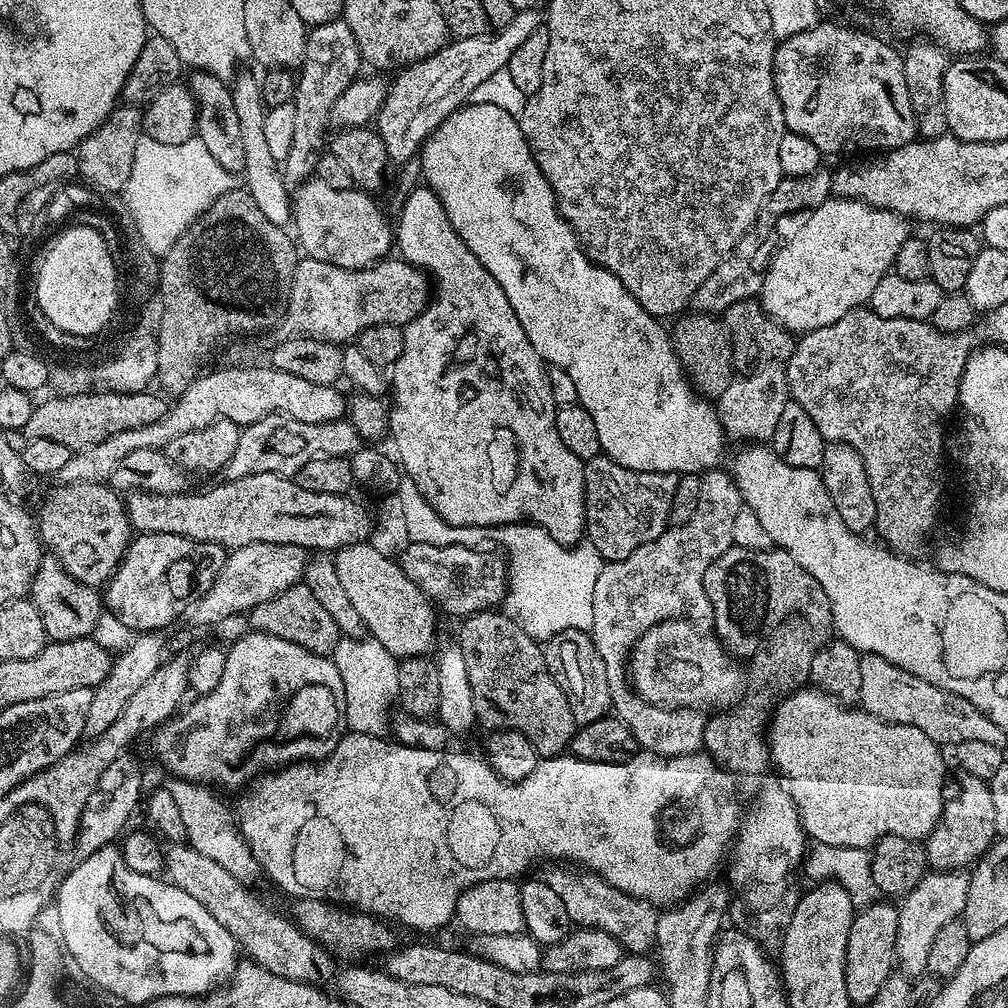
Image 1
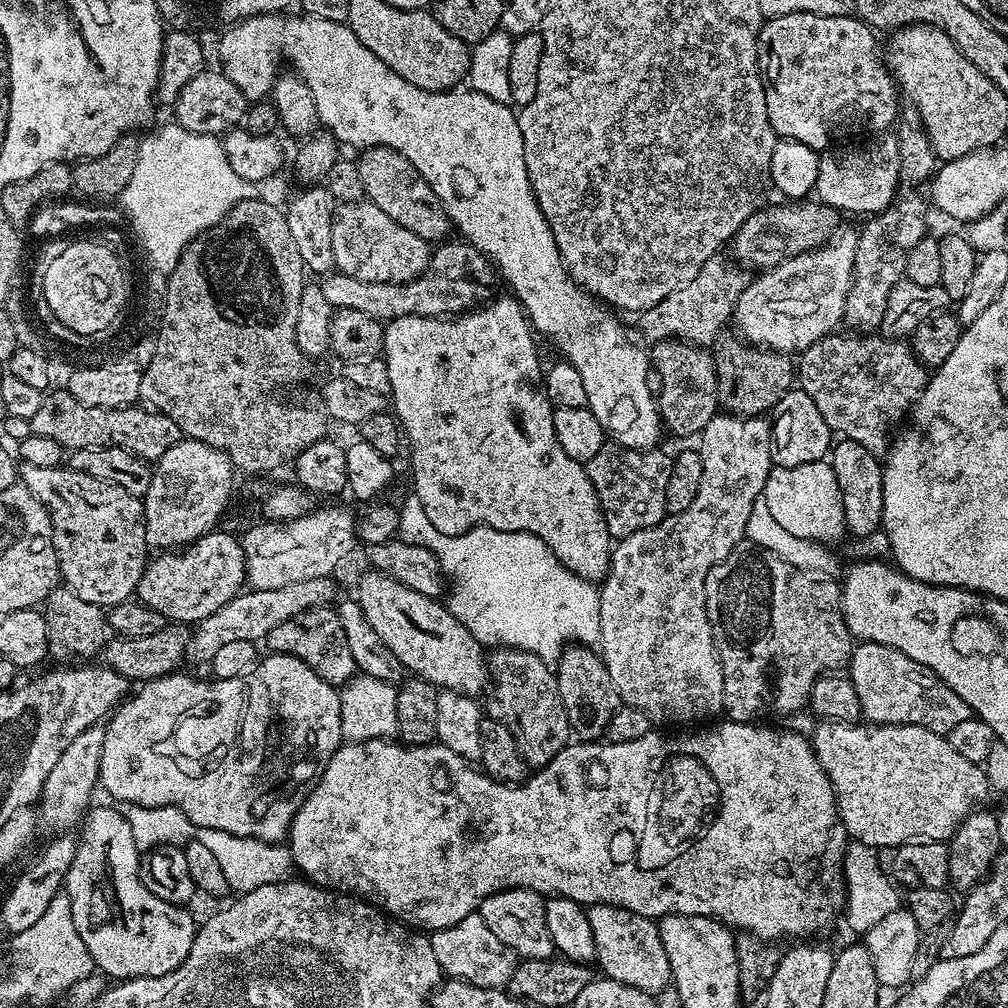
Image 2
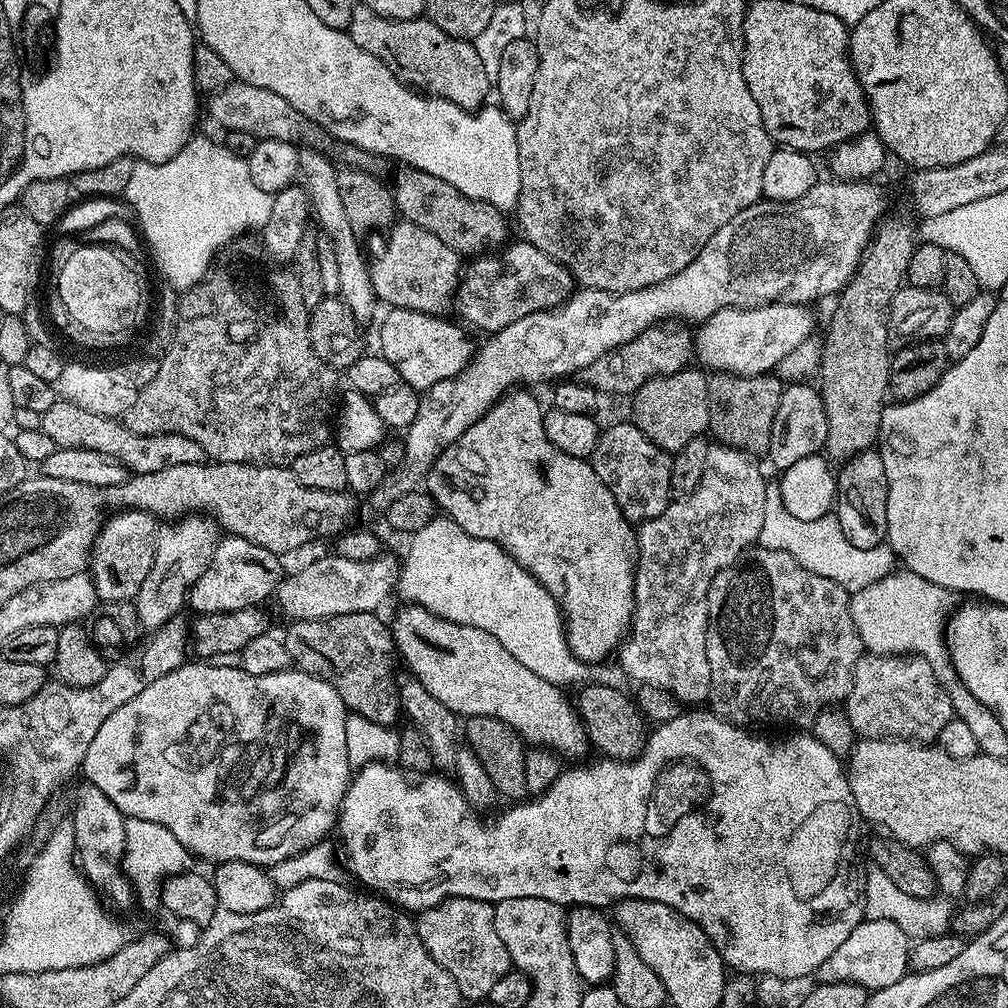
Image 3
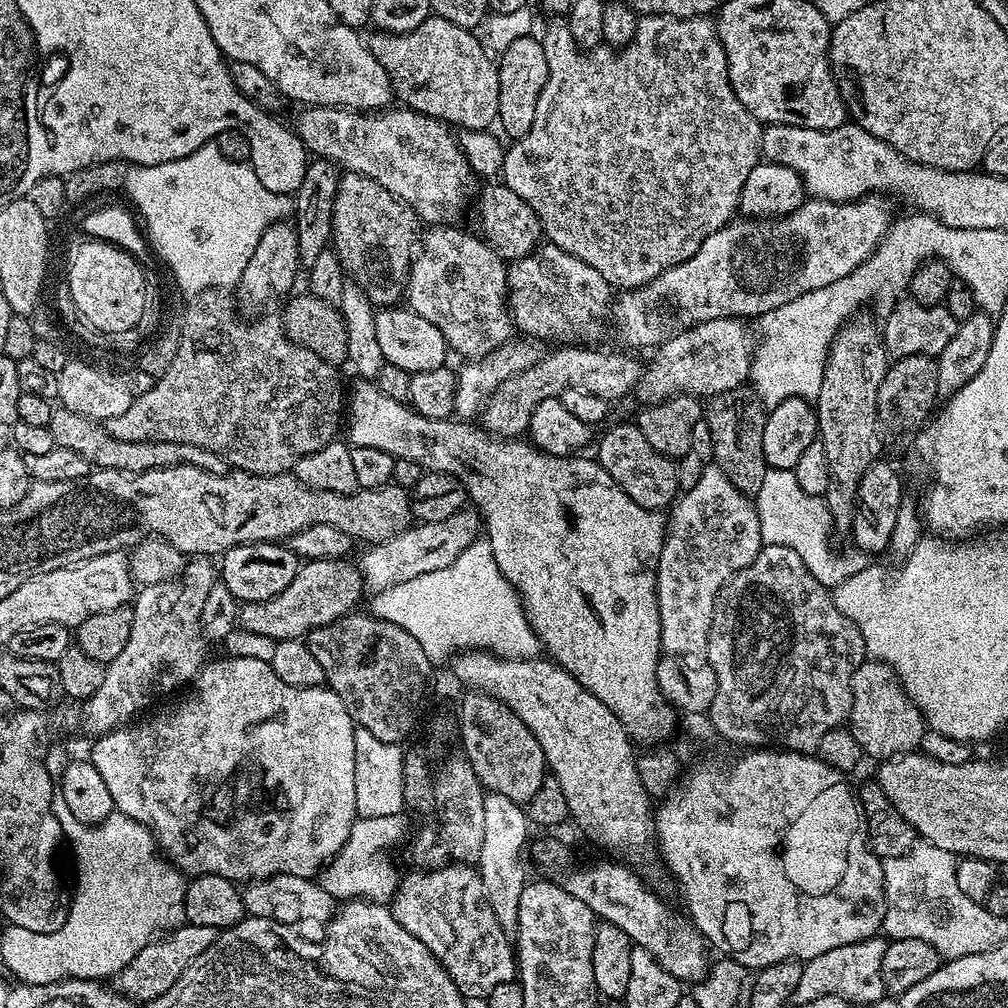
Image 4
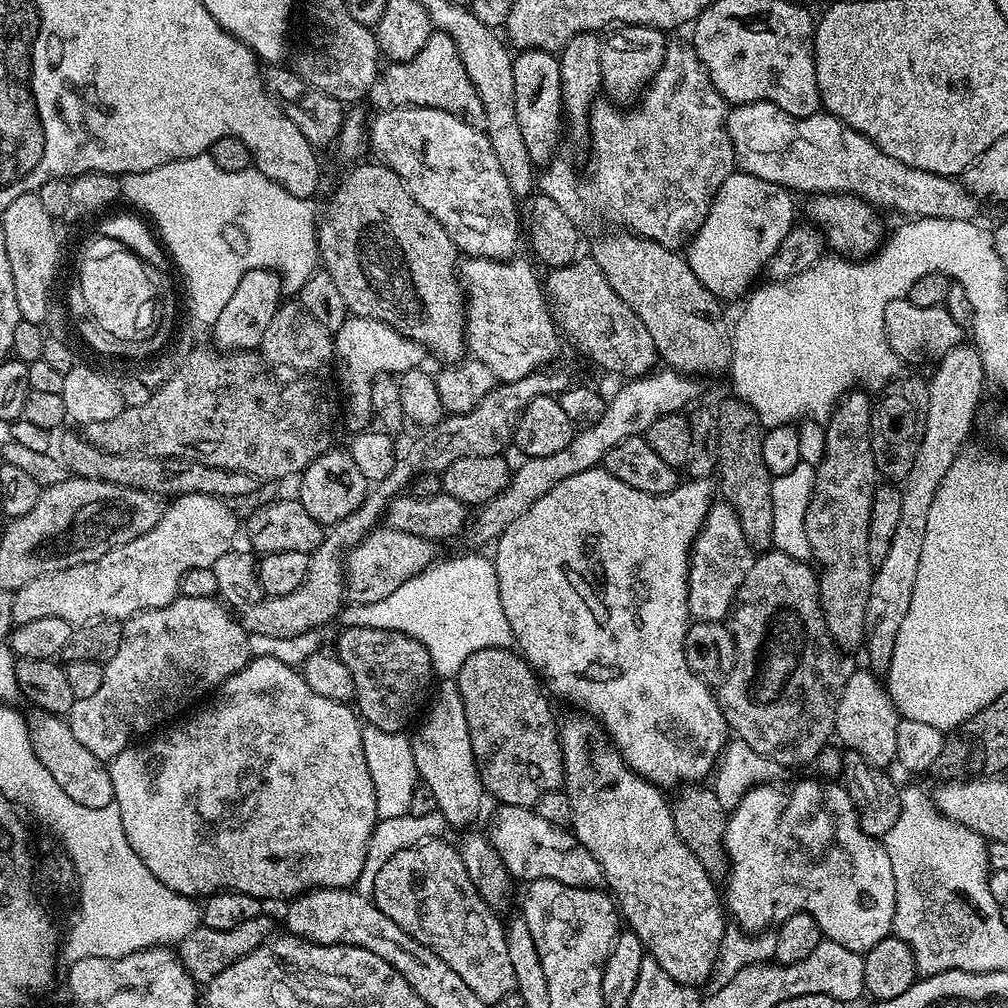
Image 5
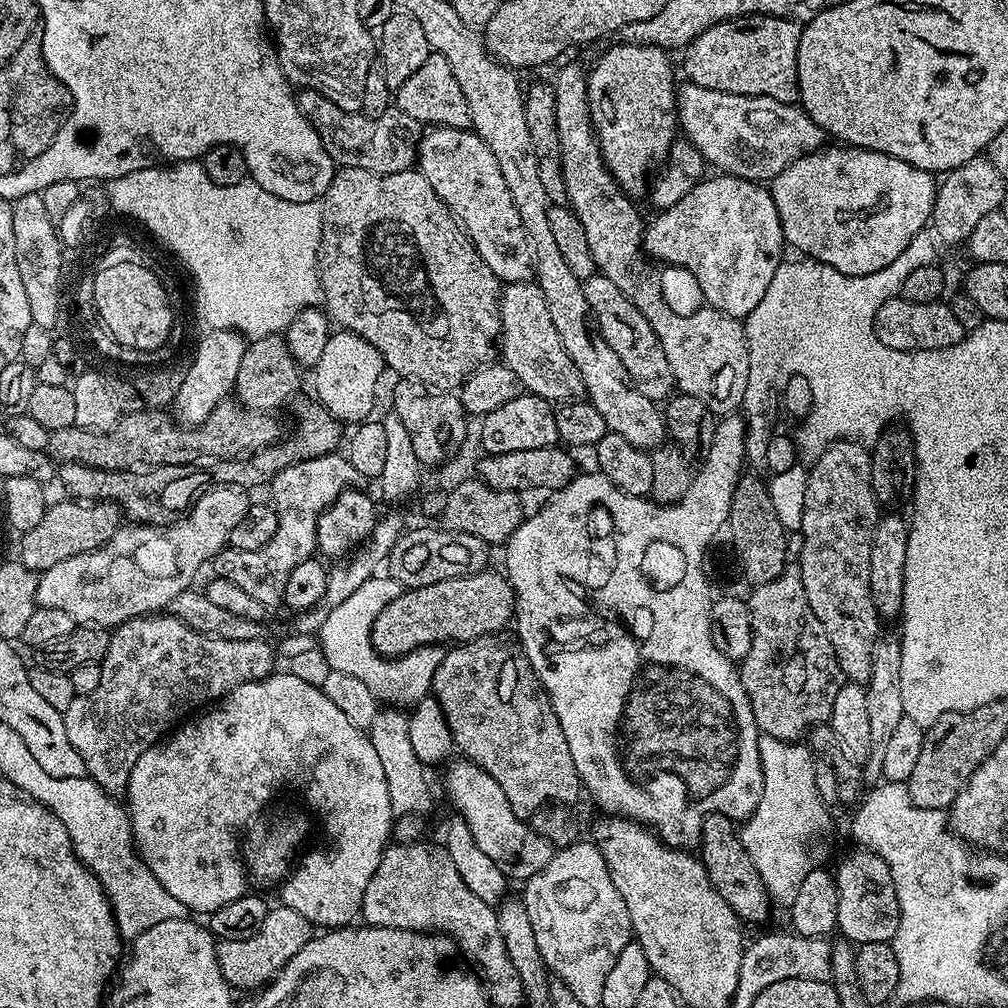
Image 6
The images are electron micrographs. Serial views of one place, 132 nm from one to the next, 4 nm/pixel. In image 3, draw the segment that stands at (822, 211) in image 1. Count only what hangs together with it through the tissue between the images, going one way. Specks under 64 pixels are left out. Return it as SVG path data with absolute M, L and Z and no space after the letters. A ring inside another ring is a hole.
M783 302L760 304L756 308L720 308L695 329L695 359L700 359L699 363L712 372L732 372L735 376L771 373L809 339L816 324L810 309L802 304Z

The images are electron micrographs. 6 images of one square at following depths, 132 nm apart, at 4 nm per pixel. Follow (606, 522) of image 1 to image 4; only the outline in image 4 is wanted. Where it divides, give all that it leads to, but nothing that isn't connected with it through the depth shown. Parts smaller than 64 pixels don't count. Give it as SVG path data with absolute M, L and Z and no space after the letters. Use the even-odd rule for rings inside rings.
M635 422L616 424L613 428L607 428L603 429L604 437L594 453L595 459L604 467L606 474L610 474L610 478L614 478L614 482L618 482L618 486L622 486L622 490L626 490L626 494L630 494L630 498L638 502L638 506L657 510L667 509L678 496L676 464L673 457L666 456L664 462L664 456L658 454L658 450L650 446L650 442L646 442L646 434L642 434Z

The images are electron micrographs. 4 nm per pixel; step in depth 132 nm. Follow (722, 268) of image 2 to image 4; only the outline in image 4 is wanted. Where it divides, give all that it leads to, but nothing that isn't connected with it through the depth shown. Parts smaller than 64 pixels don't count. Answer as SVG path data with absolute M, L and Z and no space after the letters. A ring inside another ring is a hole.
M562 346L558 352L541 355L540 359L531 364L525 372L519 372L514 378L502 382L498 390L484 403L478 420L485 432L497 438L520 438L527 433L530 414L540 403L547 400L554 400L561 396L566 390L586 390L590 394L598 394L598 398L609 402L620 400L624 395L631 393L640 380L642 371L641 361L636 361L627 351L624 352L603 352L600 348L576 348L580 346Z

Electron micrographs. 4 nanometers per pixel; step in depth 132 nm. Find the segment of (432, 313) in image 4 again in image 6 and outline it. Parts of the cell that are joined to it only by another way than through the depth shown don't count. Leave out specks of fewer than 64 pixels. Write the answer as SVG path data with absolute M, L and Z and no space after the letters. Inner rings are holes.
M535 282L507 285L500 293L500 339L498 352L502 355L503 364L514 374L518 374L521 389L531 395L541 396L549 402L571 402L585 395L584 383L580 371L574 366L570 354L566 354L566 346L562 346L562 338L558 330L554 330L554 321L550 319L550 310L546 310L546 298L540 285Z

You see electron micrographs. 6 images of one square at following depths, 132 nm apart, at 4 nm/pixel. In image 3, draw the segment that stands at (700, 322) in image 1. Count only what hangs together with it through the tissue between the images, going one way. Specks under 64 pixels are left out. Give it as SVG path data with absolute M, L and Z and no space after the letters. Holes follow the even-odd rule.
M689 366L681 372L650 378L650 382L646 382L630 397L631 423L642 430L642 434L646 434L646 438L650 438L650 442L654 442L654 446L658 446L663 452L675 454L682 450L682 446L686 446L686 442L704 436L709 431L708 376L699 367L695 367Z

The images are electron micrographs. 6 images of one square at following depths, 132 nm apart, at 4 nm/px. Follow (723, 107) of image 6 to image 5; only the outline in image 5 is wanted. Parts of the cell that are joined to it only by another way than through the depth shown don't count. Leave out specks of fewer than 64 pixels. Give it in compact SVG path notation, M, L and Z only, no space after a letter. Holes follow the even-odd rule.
M750 102L749 104L737 104L728 113L728 133L730 134L730 142L734 148L734 158L736 159L736 168L741 172L750 174L754 178L762 178L766 182L774 182L781 184L783 188L791 190L793 193L799 194L819 194L822 192L835 192L837 194L851 194L857 196L859 200L865 200L867 204L875 206L877 209L889 208L892 212L901 212L904 218L932 218L932 219L962 219L975 221L977 197L972 196L964 189L963 183L959 179L951 176L939 176L938 174L930 174L926 170L918 170L906 166L902 162L898 162L894 158L890 158L890 154L882 154L882 150L878 150L878 146L874 146L874 142L870 142L870 138L866 138L862 134L858 134L850 126L846 126L836 116L830 116L827 112L821 110L815 112L813 116L791 116L782 111L778 106L774 106L768 102Z

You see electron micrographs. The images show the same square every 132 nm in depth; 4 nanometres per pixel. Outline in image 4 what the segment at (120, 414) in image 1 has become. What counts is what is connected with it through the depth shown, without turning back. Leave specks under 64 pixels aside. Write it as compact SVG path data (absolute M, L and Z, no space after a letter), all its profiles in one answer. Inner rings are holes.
M59 406L52 409L48 429L50 434L54 434L57 448L78 450L78 454L82 454L88 465L96 470L113 468L119 472L135 474L175 464L193 464L199 468L209 469L214 474L226 474L230 471L227 460L198 446L186 446L182 442L118 442L114 434L104 429L103 423L86 418L82 414L74 414L74 410L66 410Z

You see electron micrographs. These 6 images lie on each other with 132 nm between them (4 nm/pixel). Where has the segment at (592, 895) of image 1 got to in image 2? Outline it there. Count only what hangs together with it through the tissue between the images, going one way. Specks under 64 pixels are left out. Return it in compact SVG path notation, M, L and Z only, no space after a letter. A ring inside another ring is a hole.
M594 904L587 909L590 918L590 930L594 930L594 946L596 947L595 963L607 979L622 982L626 986L634 986L634 990L660 994L664 987L672 984L672 967L670 958L666 958L666 946L662 946L659 923L651 916L634 914L625 908L609 904Z

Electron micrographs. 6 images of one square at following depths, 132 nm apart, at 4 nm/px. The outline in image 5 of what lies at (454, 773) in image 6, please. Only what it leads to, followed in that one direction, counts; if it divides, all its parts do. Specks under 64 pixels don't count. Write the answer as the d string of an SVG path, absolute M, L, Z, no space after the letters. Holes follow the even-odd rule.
M500 804L486 835L513 881L553 880L571 888L600 888L604 875L594 858L568 828L556 828L532 808Z

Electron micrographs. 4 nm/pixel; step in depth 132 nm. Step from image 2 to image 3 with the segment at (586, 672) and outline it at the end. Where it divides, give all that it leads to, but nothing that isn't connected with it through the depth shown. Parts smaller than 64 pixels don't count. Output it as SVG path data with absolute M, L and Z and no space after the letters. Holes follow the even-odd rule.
M587 684L583 685L585 688L581 690L580 697L575 697L574 703L584 724L584 733L588 735L588 744L609 760L632 760L639 756L650 732L647 727L644 729L646 720L635 699L612 684Z

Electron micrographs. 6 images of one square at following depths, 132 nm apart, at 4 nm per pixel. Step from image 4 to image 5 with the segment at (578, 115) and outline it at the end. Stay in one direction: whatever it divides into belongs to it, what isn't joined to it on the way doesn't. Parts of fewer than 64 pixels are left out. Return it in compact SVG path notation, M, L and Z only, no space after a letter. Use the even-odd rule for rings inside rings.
M674 42L668 44L668 49L662 58L662 66L656 71L647 88L644 89L638 103L632 107L625 110L607 98L597 99L588 115L587 139L592 140L592 173L589 174L588 180L580 180L576 184L575 174L566 165L556 162L545 167L541 171L544 172L541 176L539 173L538 188L543 195L554 198L554 202L558 202L558 206L562 206L562 210L566 212L572 223L577 226L592 224L595 220L600 219L613 220L616 226L631 232L634 236L641 236L644 240L653 240L656 244L664 244L667 248L675 249L677 247L676 243L680 239L683 241L685 238L691 237L692 233L699 228L701 222L706 218L708 207L711 206L712 199L718 194L722 182L726 182L728 175L736 168L734 148L730 142L727 125L730 108L726 101L720 97L718 90L714 90L714 82L710 82L710 74L704 69L698 54L692 49L691 43L688 42L684 42L684 44L674 44Z

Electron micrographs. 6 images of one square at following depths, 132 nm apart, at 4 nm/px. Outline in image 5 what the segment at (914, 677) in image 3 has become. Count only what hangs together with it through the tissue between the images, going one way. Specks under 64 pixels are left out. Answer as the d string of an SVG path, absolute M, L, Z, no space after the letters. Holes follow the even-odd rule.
M852 670L846 678L846 686L842 686L842 694L838 698L838 710L836 711L835 739L847 751L862 754L866 762L870 762L877 770L884 770L887 764L896 764L896 736L898 734L898 722L902 719L897 712L894 702L888 696L887 687L876 680L877 677L871 671L858 672Z

